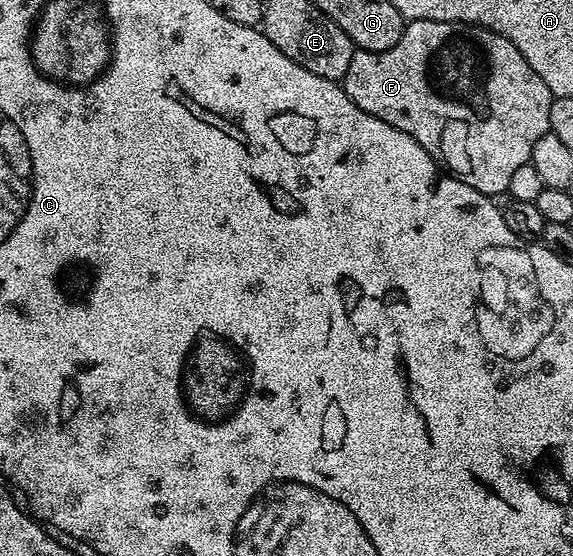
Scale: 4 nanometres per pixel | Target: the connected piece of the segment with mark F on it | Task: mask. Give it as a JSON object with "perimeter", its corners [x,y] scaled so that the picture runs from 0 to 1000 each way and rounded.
{"perimeter":[[[717,34],[707,45],[702,65],[695,79],[688,79],[688,86],[674,86],[674,94],[616,88],[611,122],[604,122],[604,137],[597,144],[597,153],[611,173],[611,180],[618,180],[618,187],[625,187],[632,201],[646,201],[646,209],[660,209],[660,216],[674,216],[674,223],[695,230],[695,237],[709,237],[709,245],[723,245],[723,252],[729,252],[729,259],[736,259],[736,266],[743,266],[750,282],[771,295],[773,304],[784,315],[801,320],[820,338],[853,353],[878,351],[885,344],[897,308],[911,302],[911,295],[928,290],[932,259],[939,259],[939,252],[946,252],[946,245],[958,239],[960,187],[965,178],[960,158],[953,158],[946,137],[939,137],[939,129],[932,129],[932,122],[918,115],[918,101],[911,101],[911,94],[904,94],[904,86],[897,86],[897,79],[883,72],[883,65],[852,54],[845,47],[825,47],[813,40]]]}

